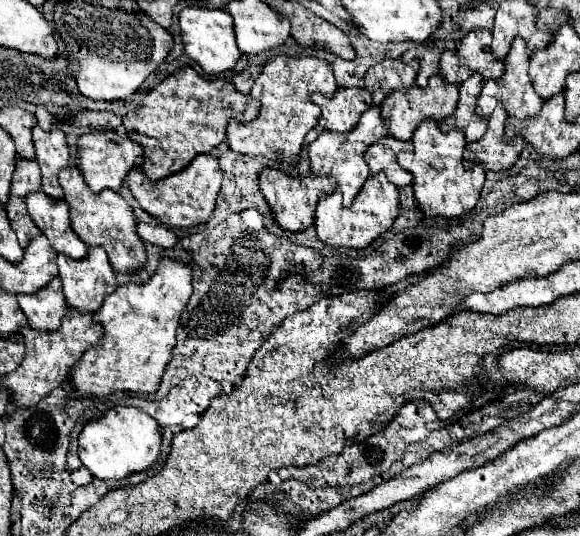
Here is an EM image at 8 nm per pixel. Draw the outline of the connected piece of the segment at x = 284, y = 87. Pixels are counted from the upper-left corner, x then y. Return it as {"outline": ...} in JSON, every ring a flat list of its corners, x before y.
{"outline":[[288,54,272,56,260,76,254,82,252,96,256,96,262,106,258,118,252,122,246,122,240,126,238,120,228,120,226,130,226,142,232,150,240,154,250,156,266,156,270,160,280,160,288,164,298,164,298,154,302,150,306,134,318,124,320,108,312,102,310,94,334,94,336,92,336,80,330,64,318,56,306,56,306,58,292,58]]}

